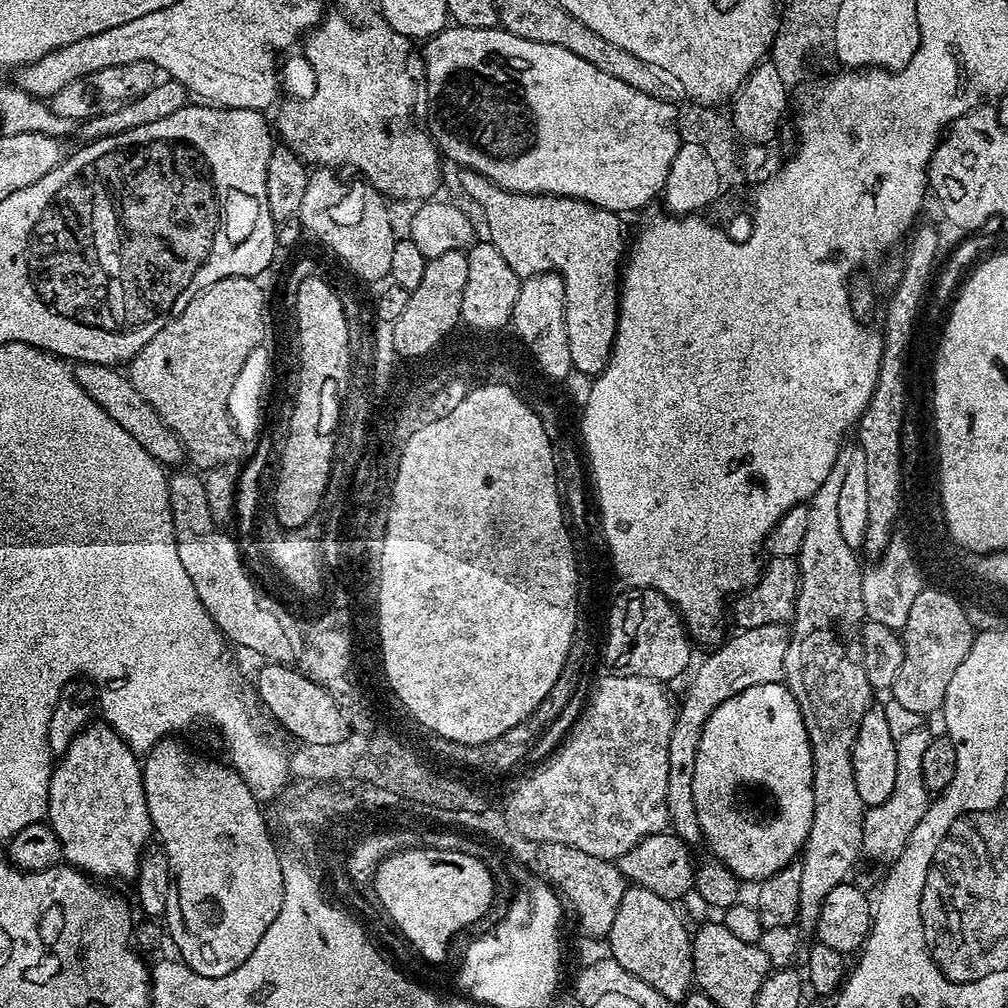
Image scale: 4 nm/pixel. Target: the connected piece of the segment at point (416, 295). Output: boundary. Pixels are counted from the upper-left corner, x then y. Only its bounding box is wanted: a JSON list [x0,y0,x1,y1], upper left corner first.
[390,250,468,352]

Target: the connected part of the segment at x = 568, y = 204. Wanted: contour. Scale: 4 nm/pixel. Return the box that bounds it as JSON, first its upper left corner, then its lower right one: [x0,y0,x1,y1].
[459,170,626,378]

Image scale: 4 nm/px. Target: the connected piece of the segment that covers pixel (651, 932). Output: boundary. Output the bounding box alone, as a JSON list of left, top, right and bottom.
[606,886,694,1002]

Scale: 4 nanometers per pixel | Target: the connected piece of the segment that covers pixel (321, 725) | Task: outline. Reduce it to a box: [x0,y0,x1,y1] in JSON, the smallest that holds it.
[256,662,342,741]

